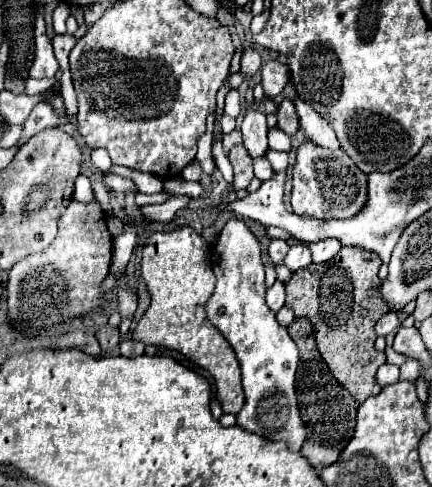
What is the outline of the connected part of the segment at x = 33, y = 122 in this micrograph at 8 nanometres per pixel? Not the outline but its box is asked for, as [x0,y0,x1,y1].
[17,101,71,147]

